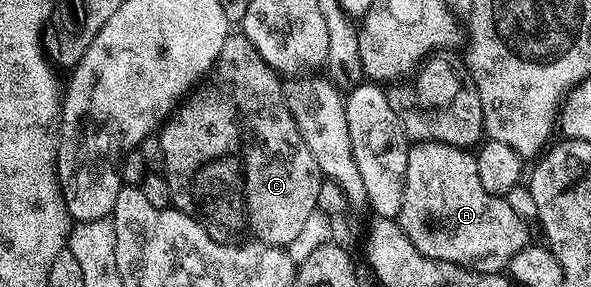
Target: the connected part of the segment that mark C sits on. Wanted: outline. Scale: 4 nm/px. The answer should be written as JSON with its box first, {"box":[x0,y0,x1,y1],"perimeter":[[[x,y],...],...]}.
{"box":[159,33,324,248],"perimeter":[[[229,33],[222,41],[222,51],[214,61],[214,65],[208,70],[207,75],[188,92],[186,98],[177,106],[176,110],[168,116],[166,122],[159,128],[160,144],[162,145],[162,157],[164,158],[163,177],[170,185],[170,197],[172,207],[175,210],[186,213],[191,219],[198,222],[219,243],[234,243],[251,237],[261,243],[271,243],[273,247],[287,248],[298,232],[302,230],[305,221],[318,209],[318,189],[322,189],[324,176],[318,169],[318,161],[314,161],[314,153],[302,141],[302,133],[298,133],[298,125],[288,108],[285,84],[280,84],[281,76],[260,56],[258,49],[250,45],[250,41],[242,33]]]}

